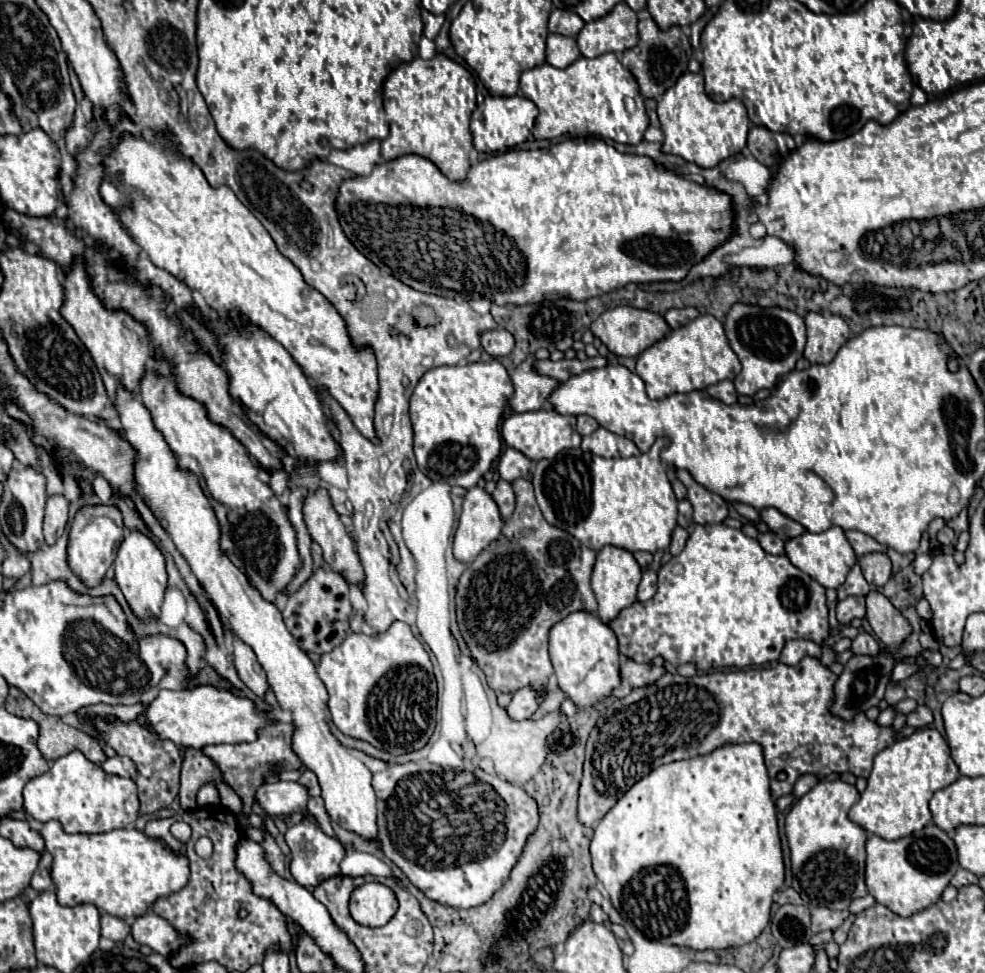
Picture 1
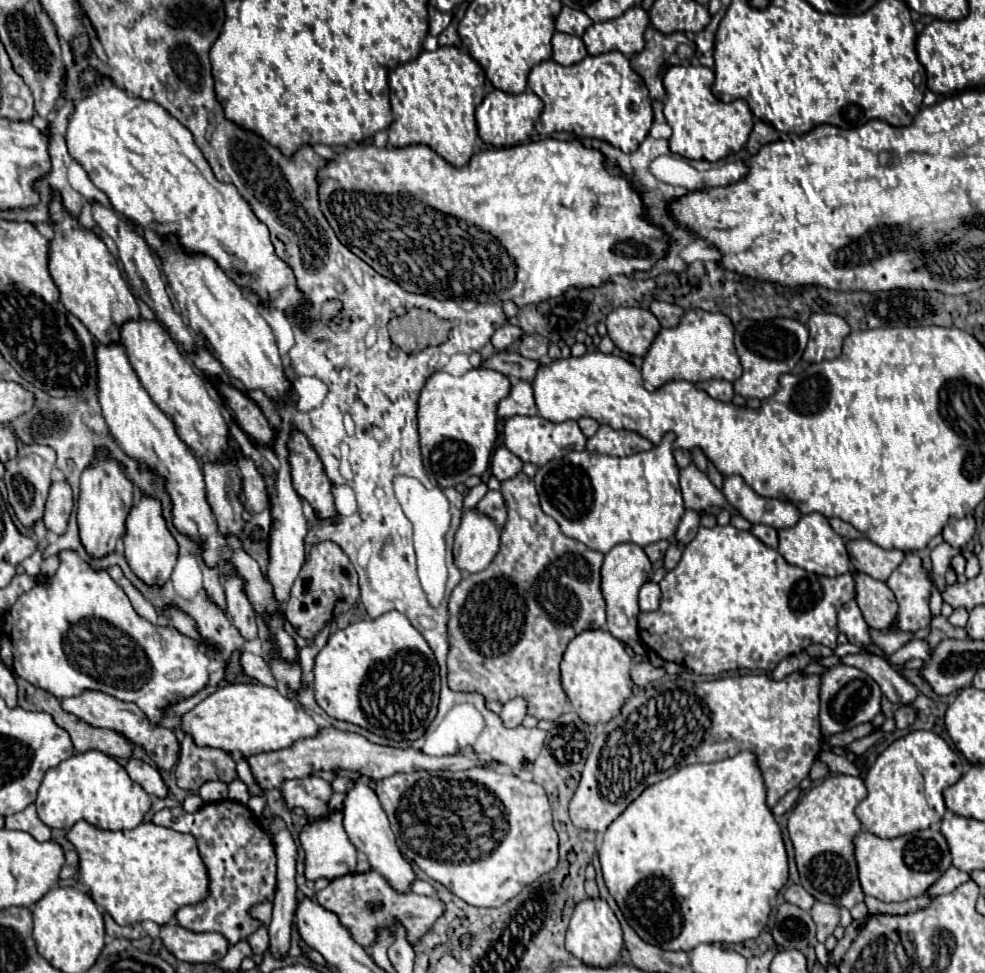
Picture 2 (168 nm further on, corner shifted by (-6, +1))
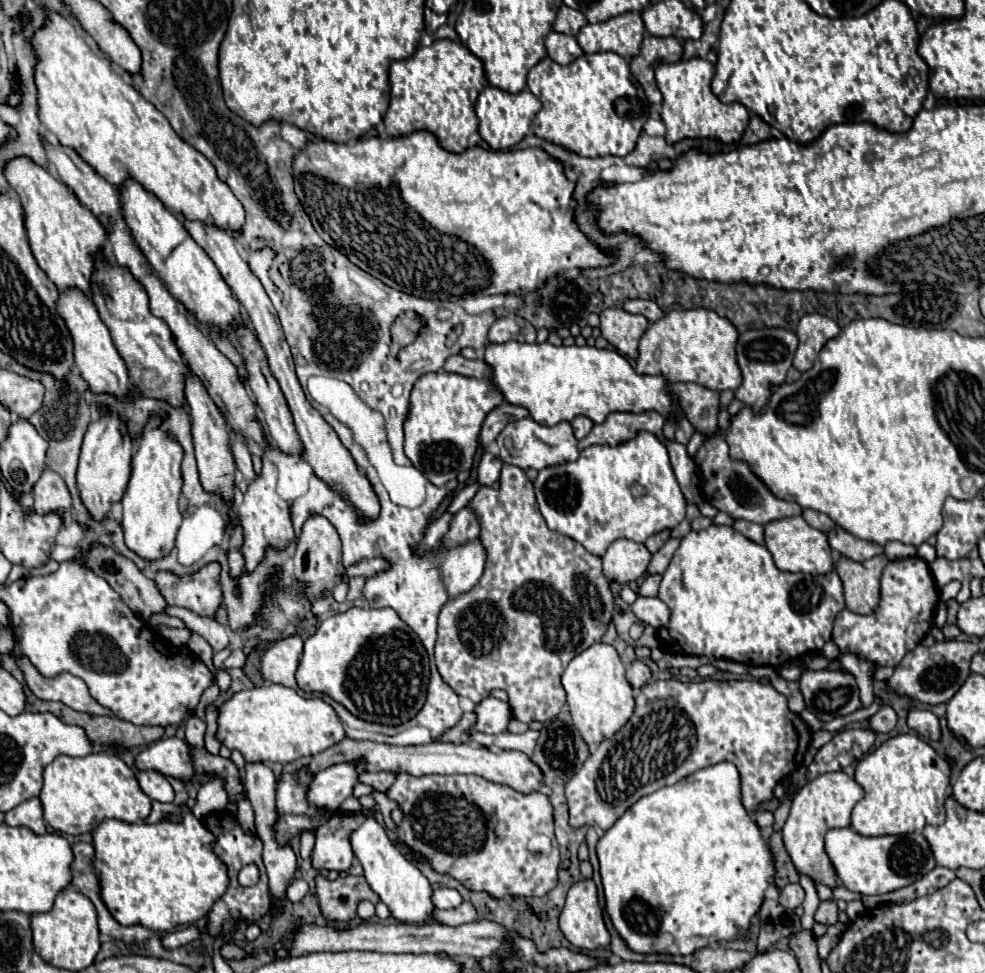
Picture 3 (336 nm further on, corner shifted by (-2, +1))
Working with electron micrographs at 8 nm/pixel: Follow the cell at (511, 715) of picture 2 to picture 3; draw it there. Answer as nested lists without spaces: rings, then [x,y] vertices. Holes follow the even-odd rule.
[[[492,696],[478,702],[474,706],[474,714],[476,714],[476,724],[472,730],[484,732],[484,734],[506,732],[506,726],[512,718],[508,702],[502,702],[502,700],[492,698]]]

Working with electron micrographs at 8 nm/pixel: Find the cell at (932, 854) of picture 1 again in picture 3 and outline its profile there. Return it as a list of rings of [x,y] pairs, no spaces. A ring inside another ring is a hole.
[[[836,828],[826,834],[826,854],[836,870],[840,882],[860,894],[886,894],[898,888],[904,888],[922,874],[930,872],[936,862],[932,850],[922,836],[922,832],[912,832],[906,836],[878,836],[866,838],[860,836],[854,828]]]

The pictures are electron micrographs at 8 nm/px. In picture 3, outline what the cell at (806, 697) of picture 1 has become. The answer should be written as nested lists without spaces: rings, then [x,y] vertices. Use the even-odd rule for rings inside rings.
[[[674,678],[650,682],[642,686],[640,694],[636,694],[636,710],[628,724],[620,728],[614,738],[596,746],[584,766],[566,784],[570,826],[578,828],[584,824],[594,824],[602,830],[608,830],[642,796],[648,796],[664,786],[672,786],[684,776],[720,762],[736,764],[740,774],[742,804],[748,812],[752,812],[760,802],[772,798],[774,784],[788,778],[802,764],[810,740],[812,730],[808,724],[798,714],[790,712],[786,696],[776,692],[772,684],[760,684],[756,680],[680,682]]]

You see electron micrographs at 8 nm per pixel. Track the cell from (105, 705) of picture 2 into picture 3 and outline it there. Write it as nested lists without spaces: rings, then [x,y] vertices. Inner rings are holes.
[[[24,654],[14,656],[14,660],[16,660],[16,666],[20,668],[20,672],[24,674],[26,686],[40,700],[58,700],[58,702],[70,706],[72,710],[88,712],[88,714],[96,714],[96,716],[110,714],[108,708],[100,706],[88,694],[88,686],[80,678],[76,678],[72,674],[58,674],[56,678],[46,678],[32,666],[32,662],[28,662],[28,658],[24,658]]]

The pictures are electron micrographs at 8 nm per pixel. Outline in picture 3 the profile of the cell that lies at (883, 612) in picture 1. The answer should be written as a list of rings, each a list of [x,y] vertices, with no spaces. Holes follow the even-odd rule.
[[[884,554],[874,556],[866,562],[852,562],[840,556],[834,562],[834,570],[842,580],[846,608],[856,614],[870,614],[878,606],[880,598],[880,576],[888,558]]]

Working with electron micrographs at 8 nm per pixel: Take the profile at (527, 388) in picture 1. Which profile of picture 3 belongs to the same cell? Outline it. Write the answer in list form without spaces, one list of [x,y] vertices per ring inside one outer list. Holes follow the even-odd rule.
[[[502,404],[502,406],[498,406],[498,408],[494,408],[488,416],[486,416],[486,420],[484,420],[484,424],[482,424],[482,430],[480,430],[480,434],[478,434],[478,442],[480,442],[480,446],[484,446],[484,448],[488,448],[494,440],[496,440],[496,436],[502,432],[502,428],[508,424],[508,422],[514,422],[514,420],[520,420],[520,418],[526,418],[528,416],[528,410],[526,408],[522,408],[522,406],[512,406],[512,404]]]

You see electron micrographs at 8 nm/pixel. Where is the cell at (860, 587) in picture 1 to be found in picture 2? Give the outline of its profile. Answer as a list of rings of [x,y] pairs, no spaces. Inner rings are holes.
[[[734,526],[700,528],[696,538],[686,544],[682,558],[674,570],[670,570],[660,582],[662,602],[656,612],[638,614],[638,634],[642,644],[650,646],[662,660],[686,666],[696,674],[720,674],[728,670],[748,668],[772,672],[776,664],[810,644],[824,644],[836,648],[836,614],[856,596],[856,570],[836,578],[816,576],[788,564],[784,556],[764,546],[752,532],[736,530]]]

